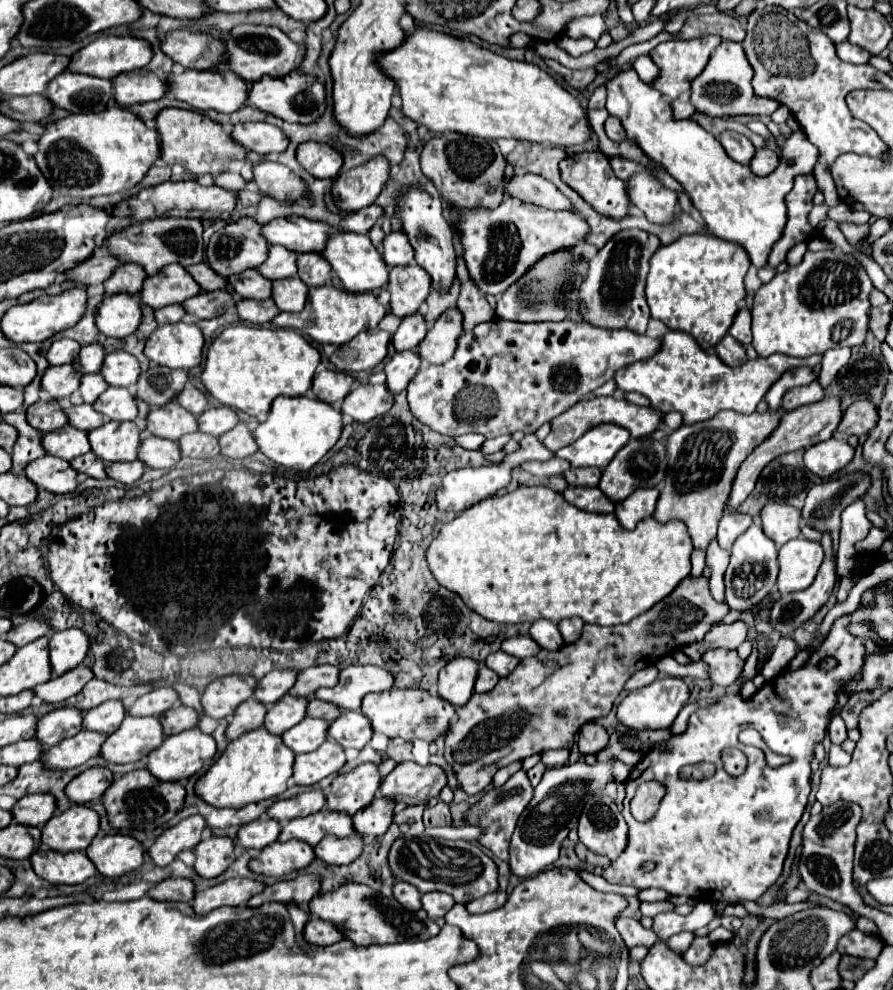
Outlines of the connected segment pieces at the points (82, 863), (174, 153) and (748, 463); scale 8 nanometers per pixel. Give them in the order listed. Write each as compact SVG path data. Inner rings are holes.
M41 846L31 856L31 864L35 874L51 884L81 884L97 876L97 868L85 852L59 854Z
M165 108L157 116L157 130L161 132L161 160L169 166L181 164L193 176L201 174L221 174L231 162L247 160L247 150L237 144L225 126L213 122L209 116L197 110L183 108Z
M827 396L815 404L807 404L805 408L795 408L795 410L789 410L783 414L783 420L779 424L779 428L763 442L759 444L759 448L755 448L755 452L751 452L751 456L747 456L747 460L741 464L735 480L733 480L733 486L731 486L731 492L729 492L729 498L727 498L727 508L737 508L741 506L741 502L751 494L751 490L755 488L755 482L761 474L761 470L773 460L777 458L779 454L785 454L785 452L793 452L793 450L801 450L801 448L809 448L821 440L827 440L833 436L833 432L837 430L839 422L841 422L841 416L843 416L843 410L841 410L841 400L839 396Z

